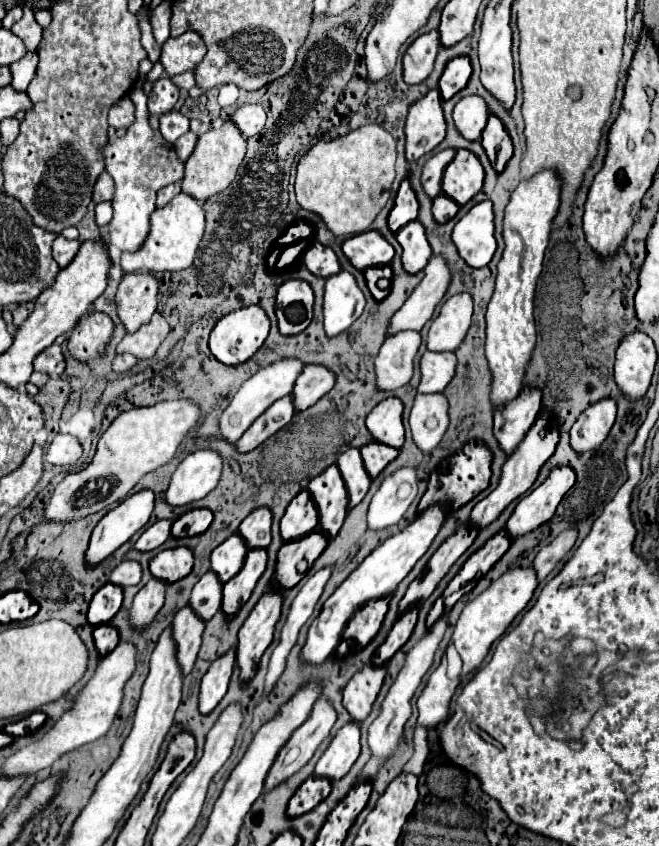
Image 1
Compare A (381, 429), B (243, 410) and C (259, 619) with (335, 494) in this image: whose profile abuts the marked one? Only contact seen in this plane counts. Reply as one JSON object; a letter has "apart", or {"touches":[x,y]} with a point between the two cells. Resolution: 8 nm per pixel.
{"A":"apart","B":"apart","C":"apart"}

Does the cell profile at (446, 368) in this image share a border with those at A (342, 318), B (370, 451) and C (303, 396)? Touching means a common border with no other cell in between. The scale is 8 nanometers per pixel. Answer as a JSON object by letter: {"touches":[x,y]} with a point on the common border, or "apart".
{"A":"apart","B":"apart","C":"apart"}

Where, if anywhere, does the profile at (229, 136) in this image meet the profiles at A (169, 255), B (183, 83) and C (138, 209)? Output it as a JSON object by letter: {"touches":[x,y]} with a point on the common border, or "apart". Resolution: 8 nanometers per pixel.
{"A":{"touches":[192,195]},"B":"apart","C":{"touches":[183,172]}}

